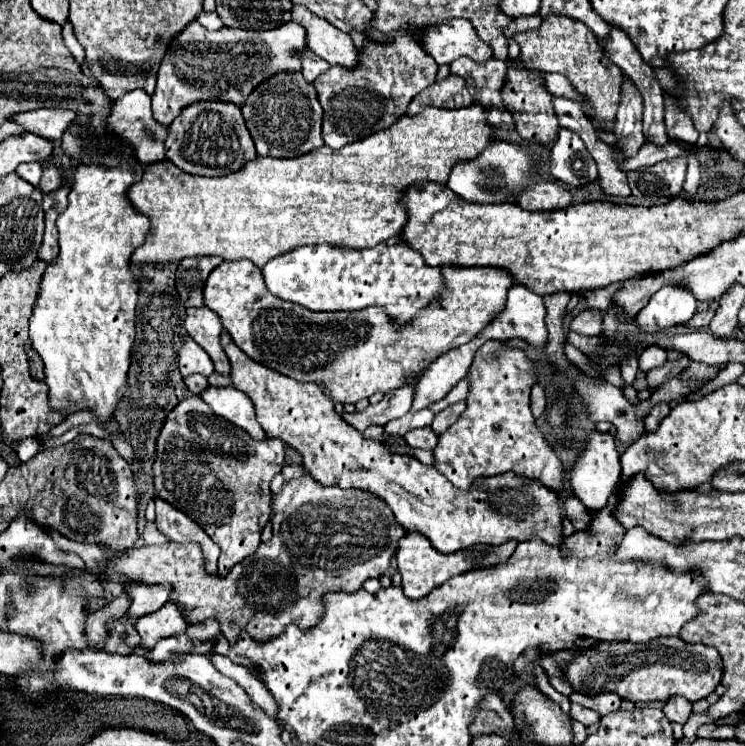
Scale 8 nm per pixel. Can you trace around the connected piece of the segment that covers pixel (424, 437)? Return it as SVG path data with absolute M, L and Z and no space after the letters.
M421 427L421 429L413 429L405 435L405 443L411 449L435 449L437 443L437 435L429 429L429 427Z

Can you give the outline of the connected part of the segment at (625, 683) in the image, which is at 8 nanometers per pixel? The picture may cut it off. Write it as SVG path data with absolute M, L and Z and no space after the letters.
M657 637L649 643L597 643L597 647L581 649L583 655L567 665L567 679L573 691L597 695L603 691L617 693L621 699L633 703L667 701L671 697L685 697L695 703L709 697L721 683L723 661L711 645L691 645L681 637Z

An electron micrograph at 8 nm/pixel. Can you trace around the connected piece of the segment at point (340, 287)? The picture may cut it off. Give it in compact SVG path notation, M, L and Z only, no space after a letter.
M379 243L371 249L307 245L271 259L261 269L267 289L283 301L299 303L311 311L357 311L379 305L397 323L409 321L443 291L441 269L429 267L419 251L405 243Z

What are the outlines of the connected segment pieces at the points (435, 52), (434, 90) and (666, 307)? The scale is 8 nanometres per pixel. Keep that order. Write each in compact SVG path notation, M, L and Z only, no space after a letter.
M451 19L447 23L437 23L427 31L419 33L423 49L437 61L437 65L447 65L457 57L469 57L477 63L493 57L491 47L485 45L467 19Z
M449 75L443 81L433 83L427 87L427 91L421 91L417 95L419 103L410 103L407 113L414 115L431 105L431 107L441 107L441 109L461 109L473 105L473 97L467 91L465 81L459 75Z
M665 285L635 315L635 325L639 333L655 335L687 323L695 315L695 311L697 301L687 289L677 285Z

